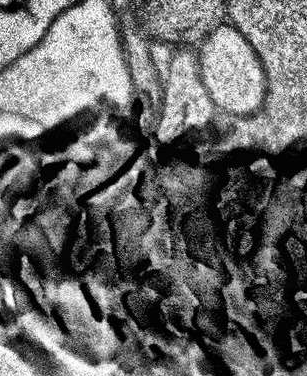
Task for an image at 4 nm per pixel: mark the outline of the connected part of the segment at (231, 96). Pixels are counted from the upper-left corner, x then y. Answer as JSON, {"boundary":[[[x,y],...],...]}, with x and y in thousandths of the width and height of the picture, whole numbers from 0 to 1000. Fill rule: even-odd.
{"boundary":[[[726,64],[681,85],[642,125],[651,202],[678,255],[691,255],[700,295],[736,301],[736,309],[834,303],[866,266],[866,194],[808,106],[746,64]]]}

